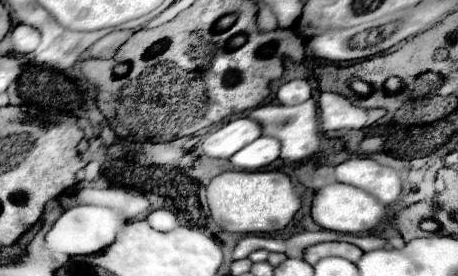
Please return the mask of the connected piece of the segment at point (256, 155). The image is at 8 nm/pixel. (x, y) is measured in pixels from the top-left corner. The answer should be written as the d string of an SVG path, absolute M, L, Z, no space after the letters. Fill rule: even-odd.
M263 135L255 139L251 145L243 147L239 153L235 153L235 157L231 157L231 163L235 165L235 169L257 171L273 163L277 157L279 157L279 141Z

